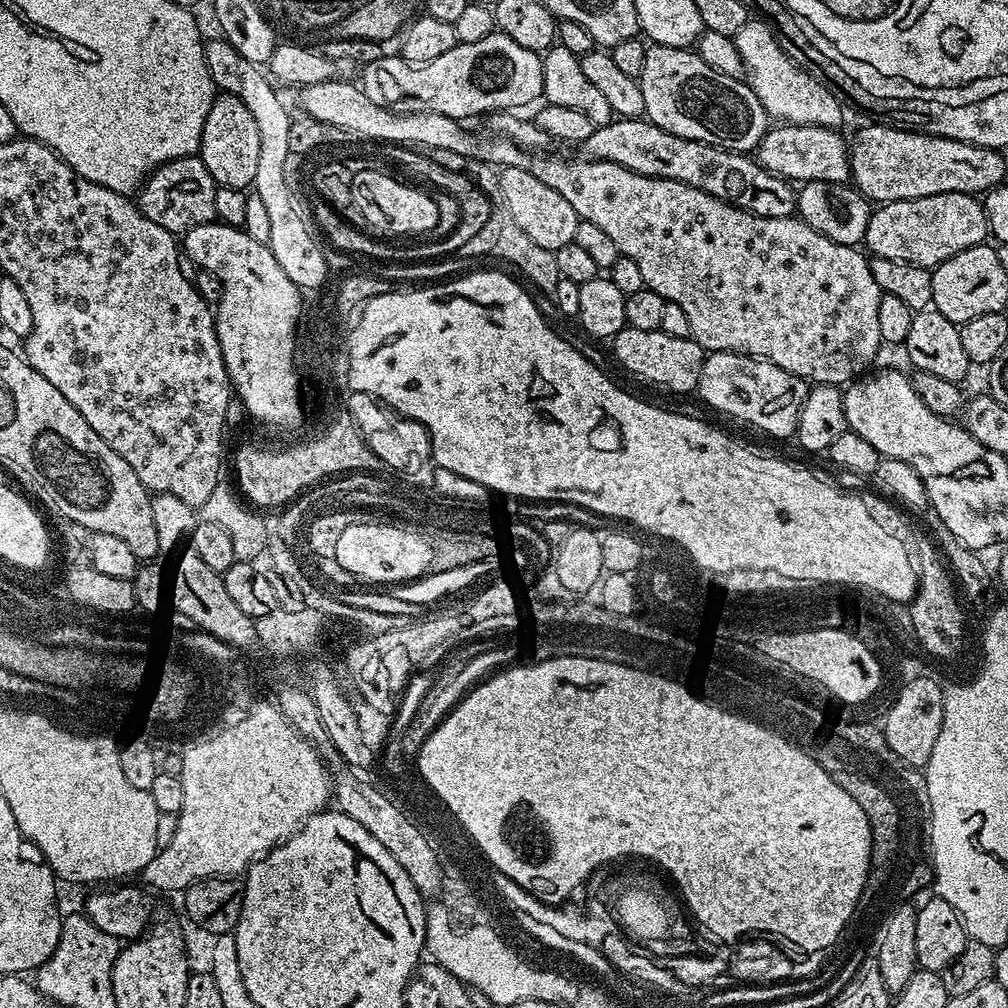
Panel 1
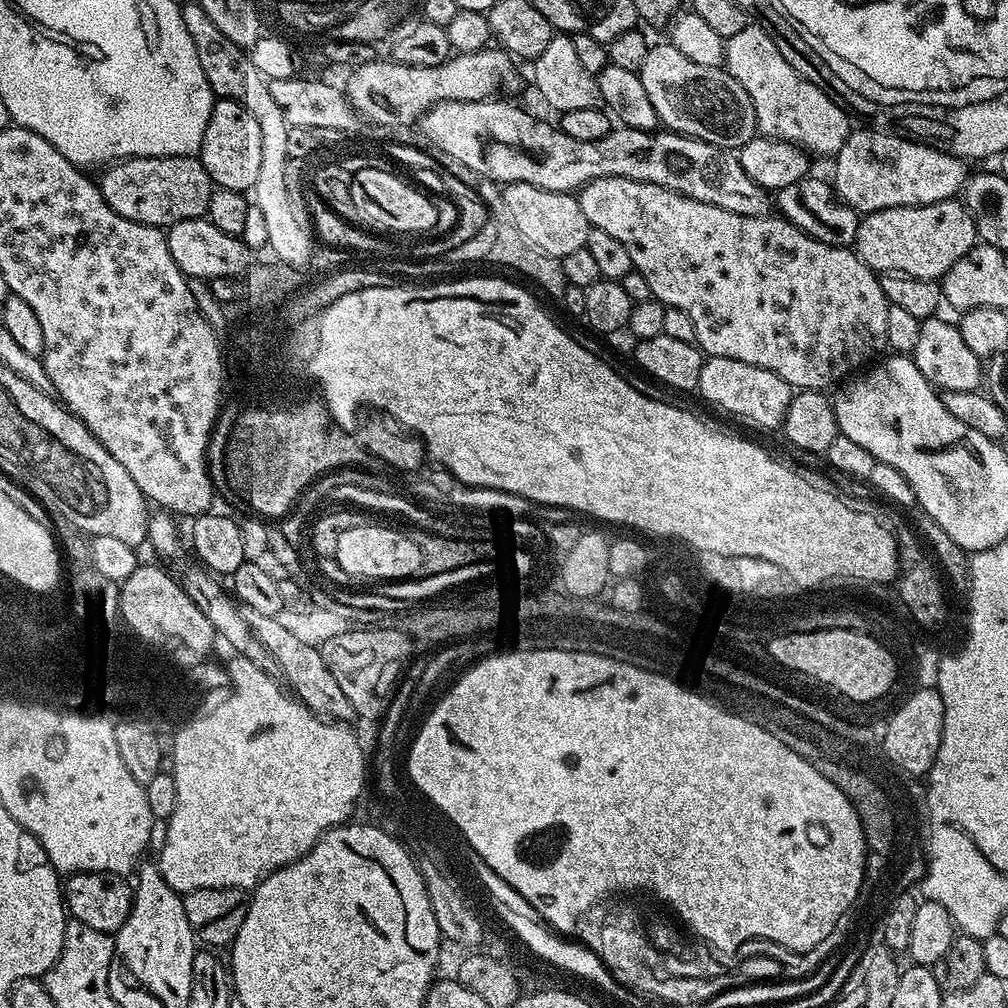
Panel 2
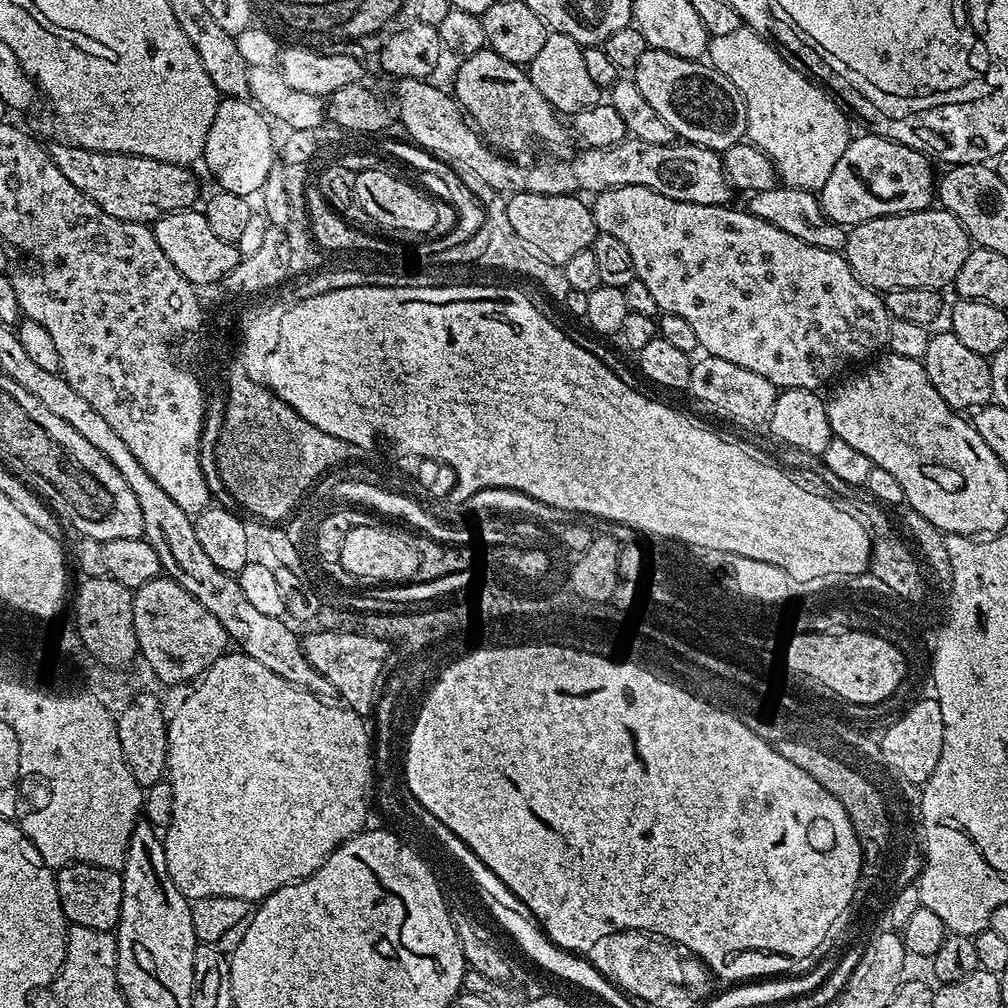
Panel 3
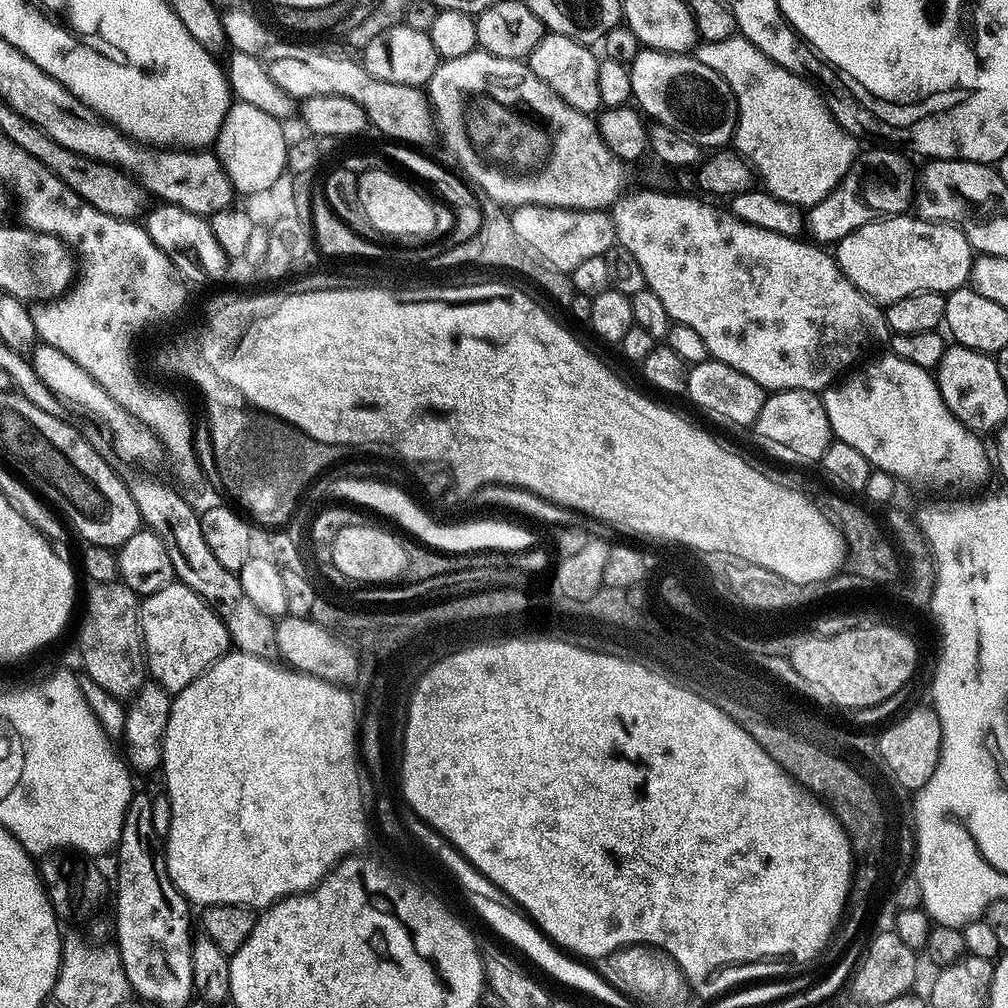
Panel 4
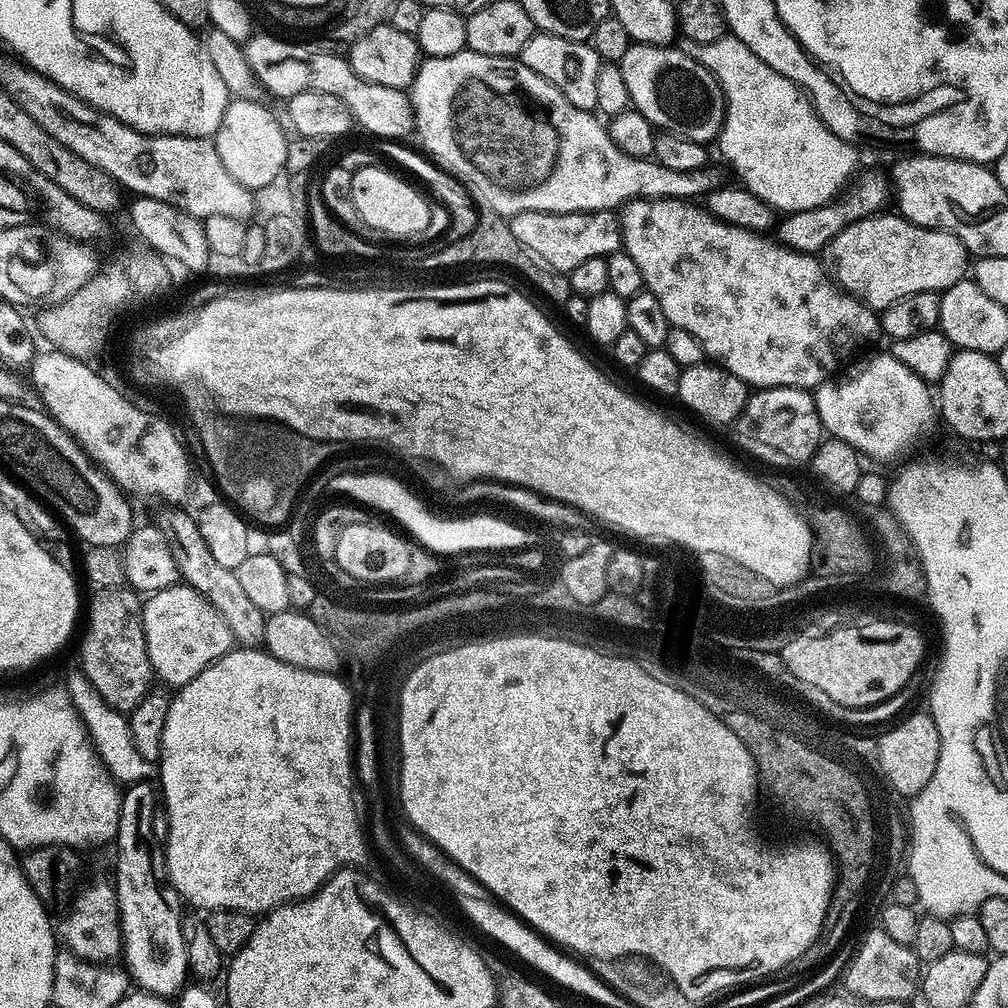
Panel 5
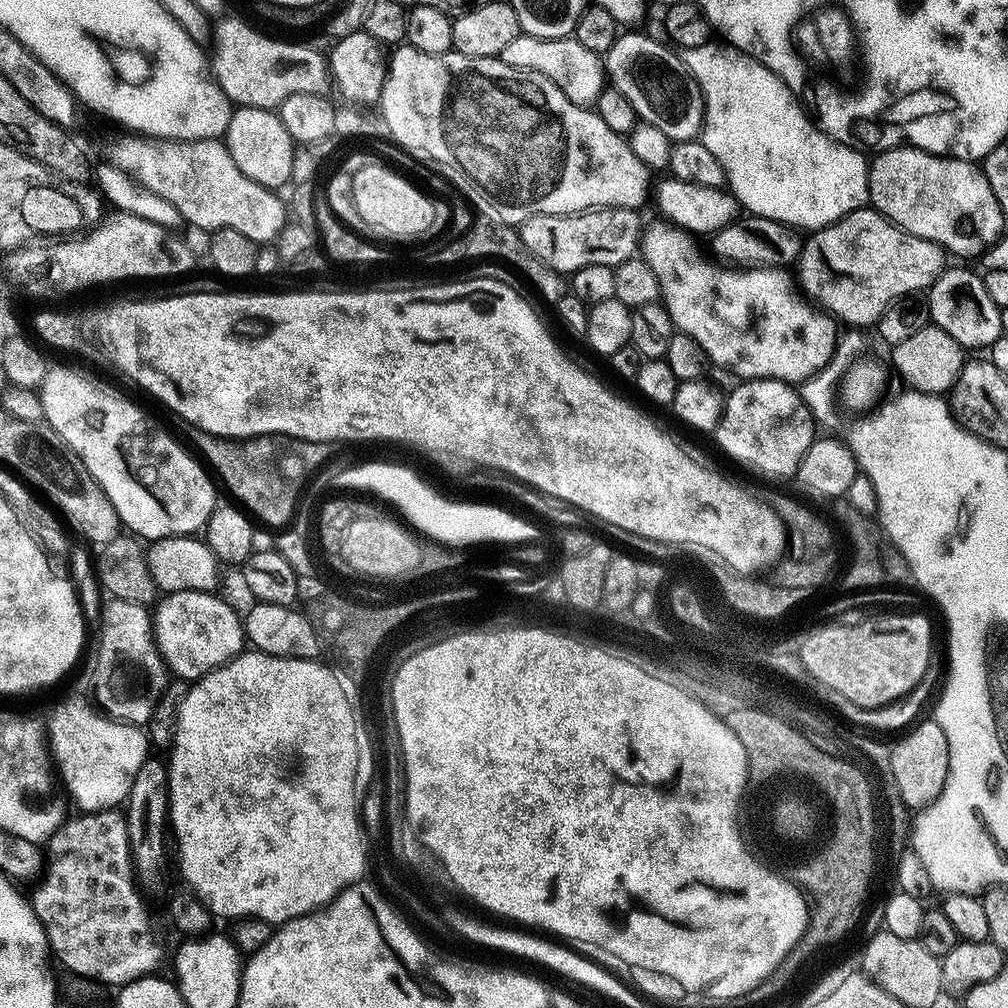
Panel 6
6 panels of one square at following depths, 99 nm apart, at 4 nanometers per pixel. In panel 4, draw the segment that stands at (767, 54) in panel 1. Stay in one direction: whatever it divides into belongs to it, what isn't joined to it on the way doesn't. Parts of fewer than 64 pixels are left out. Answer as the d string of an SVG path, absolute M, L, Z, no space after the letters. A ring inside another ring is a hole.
M739 34L731 36L730 38L722 38L722 42L704 42L695 49L695 58L698 62L702 62L706 66L710 66L710 70L714 70L720 75L724 81L730 86L730 90L736 96L736 101L740 107L740 121L736 124L736 134L734 137L735 151L739 152L753 169L764 179L763 187L767 191L772 192L779 200L785 200L791 204L799 204L801 206L811 206L817 204L822 198L826 198L836 189L837 184L844 179L848 174L848 169L853 164L857 163L858 152L856 156L856 140L857 137L853 135L847 128L843 128L836 120L833 109L819 96L821 93L809 81L805 80L803 76L797 76L795 72L786 70L782 66L778 66L766 54L762 54L762 50L758 50L758 46L754 46L754 42L750 42L746 37Z

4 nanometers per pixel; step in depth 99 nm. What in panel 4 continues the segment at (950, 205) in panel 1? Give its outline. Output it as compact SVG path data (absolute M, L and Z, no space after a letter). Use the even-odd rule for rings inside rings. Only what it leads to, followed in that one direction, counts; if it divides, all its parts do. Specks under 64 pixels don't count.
M901 214L868 221L861 228L843 236L835 245L834 255L846 278L862 294L866 294L881 306L898 302L906 294L915 292L953 292L968 284L974 253L963 230L955 224L945 224L938 220L925 220L912 214Z

